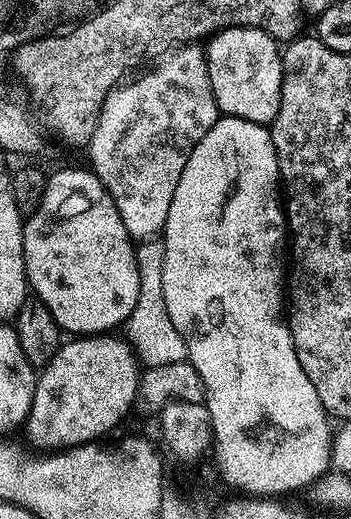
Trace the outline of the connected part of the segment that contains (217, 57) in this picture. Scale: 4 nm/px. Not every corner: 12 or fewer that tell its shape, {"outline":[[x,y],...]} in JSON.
{"outline":[[225,28],[205,45],[222,116],[271,125],[279,41]]}

